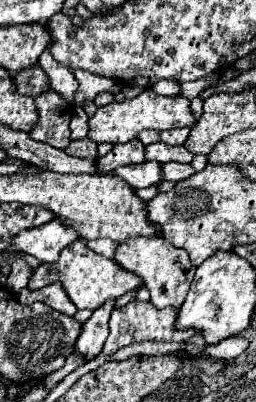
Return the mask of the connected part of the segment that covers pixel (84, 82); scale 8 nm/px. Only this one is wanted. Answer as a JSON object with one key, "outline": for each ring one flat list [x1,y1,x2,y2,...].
{"outline":[[75,68,71,72,79,82,79,90,75,94,75,104,77,106,81,106,85,100,93,100,101,92,119,92,121,90,121,84,115,82,113,78,97,76,97,74,91,74,91,72,81,70,81,68]]}

